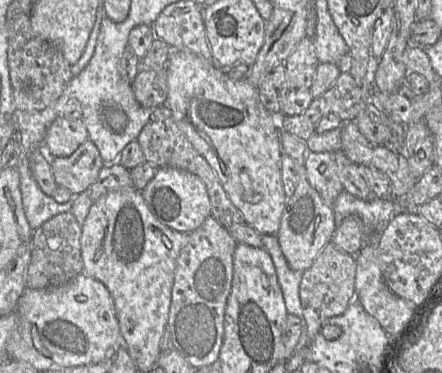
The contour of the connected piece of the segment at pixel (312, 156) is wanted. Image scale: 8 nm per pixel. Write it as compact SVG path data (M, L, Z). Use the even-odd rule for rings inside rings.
M307 152L305 160L307 179L322 197L324 202L333 205L339 194L344 191L338 176L334 152Z

